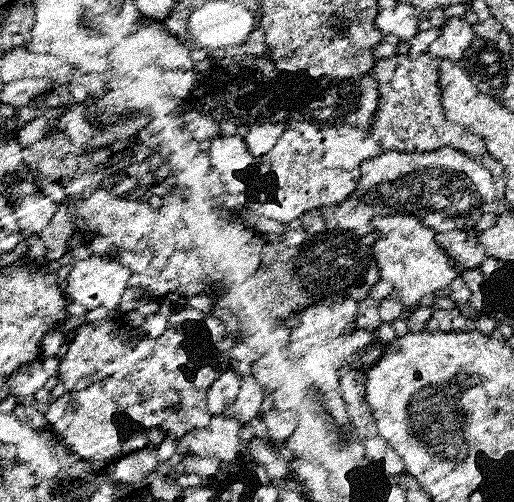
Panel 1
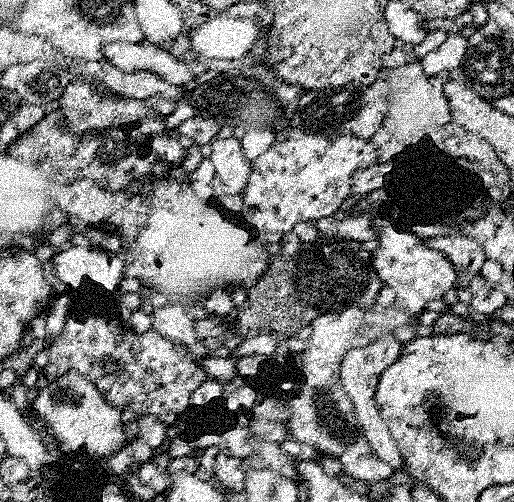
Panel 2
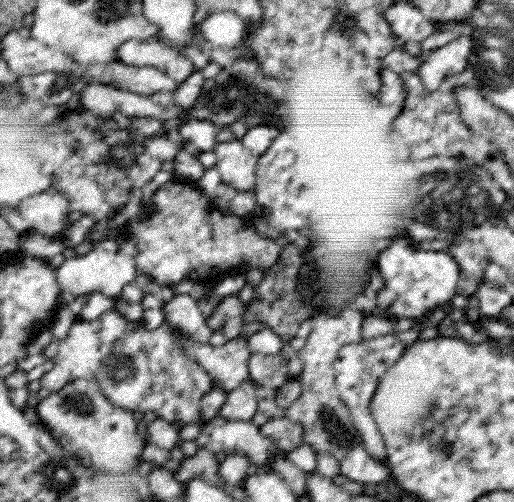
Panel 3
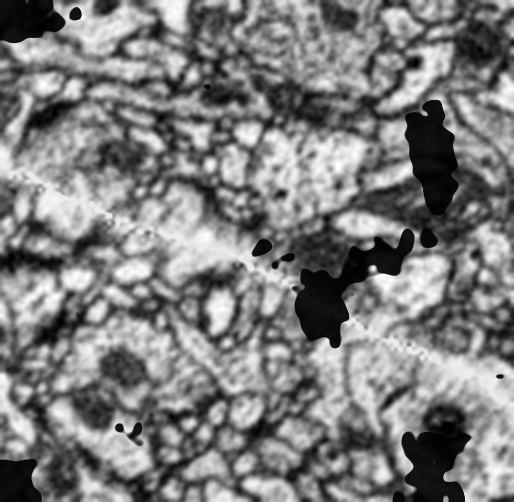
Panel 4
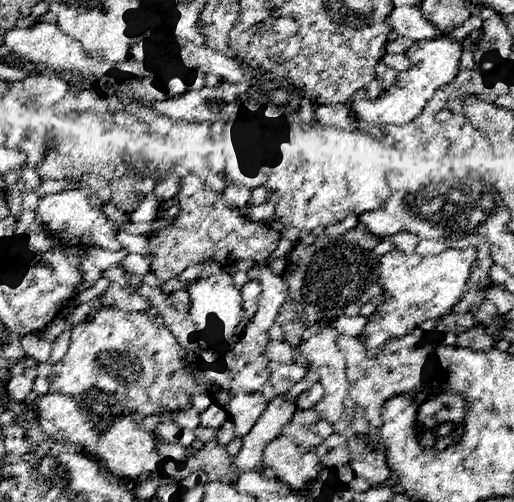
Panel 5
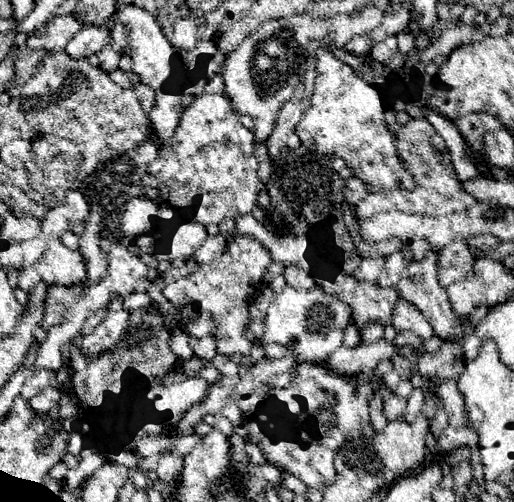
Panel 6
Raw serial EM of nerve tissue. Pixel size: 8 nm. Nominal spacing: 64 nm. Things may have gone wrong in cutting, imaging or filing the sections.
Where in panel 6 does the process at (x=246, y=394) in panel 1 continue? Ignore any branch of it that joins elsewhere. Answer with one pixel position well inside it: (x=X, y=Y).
(x=405, y=317)

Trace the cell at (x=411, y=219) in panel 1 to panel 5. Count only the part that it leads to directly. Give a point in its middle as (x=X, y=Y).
(x=418, y=289)

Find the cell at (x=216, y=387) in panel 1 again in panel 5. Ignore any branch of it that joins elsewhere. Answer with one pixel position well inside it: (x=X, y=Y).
(x=216, y=416)

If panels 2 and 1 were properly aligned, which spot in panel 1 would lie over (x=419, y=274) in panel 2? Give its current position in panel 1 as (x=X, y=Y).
(x=419, y=268)

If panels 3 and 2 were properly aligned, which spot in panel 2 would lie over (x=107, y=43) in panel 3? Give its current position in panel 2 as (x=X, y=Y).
(x=100, y=40)

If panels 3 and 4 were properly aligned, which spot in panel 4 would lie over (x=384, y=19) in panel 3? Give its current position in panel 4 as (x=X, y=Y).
(x=372, y=17)

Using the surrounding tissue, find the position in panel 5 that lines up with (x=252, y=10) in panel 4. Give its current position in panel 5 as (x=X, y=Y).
(x=253, y=15)

